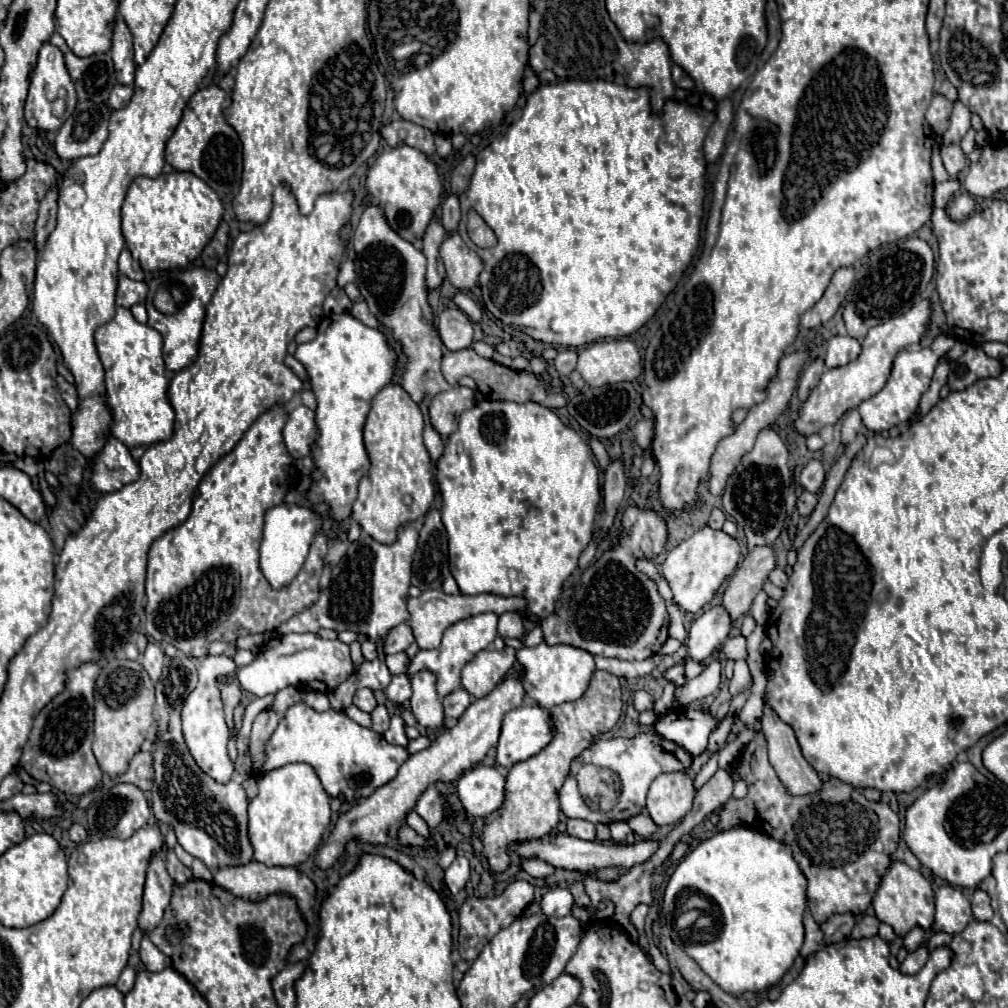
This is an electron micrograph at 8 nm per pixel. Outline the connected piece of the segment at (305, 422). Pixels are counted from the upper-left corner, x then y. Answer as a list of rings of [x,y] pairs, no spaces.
[[[298,406],[284,426],[284,444],[294,458],[304,458],[312,454],[314,438],[318,434],[316,416],[310,408]]]

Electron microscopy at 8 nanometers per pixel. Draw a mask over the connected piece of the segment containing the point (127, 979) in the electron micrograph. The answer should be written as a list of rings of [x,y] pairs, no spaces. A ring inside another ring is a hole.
[[[124,968],[124,972],[120,974],[118,982],[116,982],[116,988],[122,992],[122,994],[128,994],[132,988],[134,988],[134,980],[136,980],[136,972],[132,968]]]

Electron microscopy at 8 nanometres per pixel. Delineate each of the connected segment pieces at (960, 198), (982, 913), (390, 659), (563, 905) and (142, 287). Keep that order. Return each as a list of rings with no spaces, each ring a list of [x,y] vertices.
[[[962,192],[962,194],[954,196],[950,200],[950,204],[946,206],[946,212],[954,222],[962,222],[974,212],[974,198],[968,192]]]
[[[976,888],[972,894],[972,912],[974,912],[976,920],[992,920],[992,916],[994,916],[990,896],[980,888]]]
[[[400,652],[400,654],[392,654],[392,656],[386,656],[386,664],[392,675],[406,674],[408,672],[408,664],[410,664],[410,658],[406,656],[406,652]]]
[[[552,888],[550,892],[544,894],[542,898],[542,912],[546,916],[566,916],[572,912],[572,906],[574,906],[574,898],[570,894],[570,890],[566,888]]]
[[[120,276],[118,280],[118,292],[116,292],[116,304],[122,308],[130,308],[134,304],[144,302],[148,294],[148,286],[144,282],[130,280],[128,276]]]

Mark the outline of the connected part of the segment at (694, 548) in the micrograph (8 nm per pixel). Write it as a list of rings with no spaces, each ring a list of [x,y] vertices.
[[[704,526],[696,534],[692,534],[688,540],[672,548],[662,564],[662,576],[668,580],[674,600],[682,606],[686,612],[700,612],[704,604],[708,604],[722,582],[736,570],[740,560],[740,544],[738,538],[722,532],[712,530],[710,526]]]

